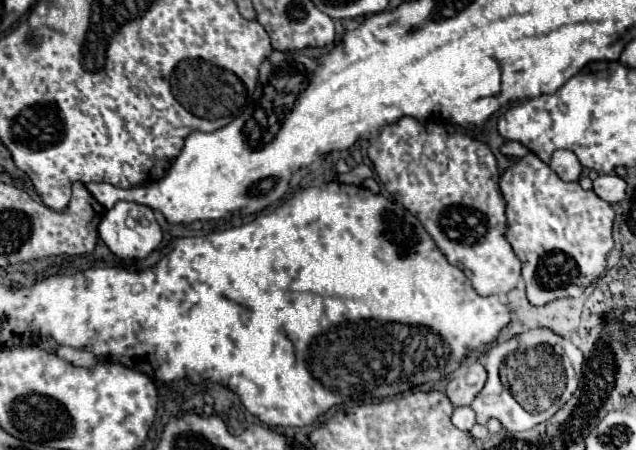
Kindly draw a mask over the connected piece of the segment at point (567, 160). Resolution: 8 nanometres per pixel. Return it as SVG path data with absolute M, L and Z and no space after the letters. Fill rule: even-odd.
M557 150L549 162L551 170L565 182L577 182L581 178L583 166L571 150Z

